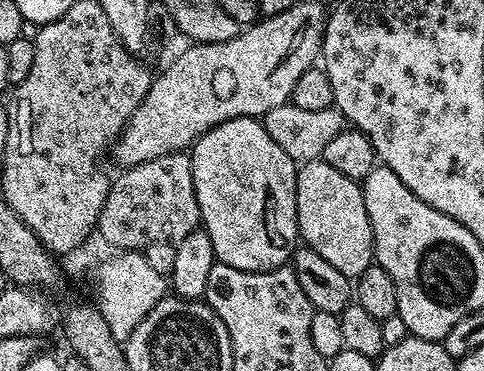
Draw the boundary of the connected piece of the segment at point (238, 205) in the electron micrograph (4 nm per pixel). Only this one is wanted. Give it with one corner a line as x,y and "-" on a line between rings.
236,118
235,120
227,120
223,124
219,124
215,128
207,131
202,138
197,139
191,147
191,157
193,160
193,179
195,180
195,196
199,204
199,212
201,213
201,226
207,232
207,236
211,236
211,244
213,245
213,256
220,262
227,264
229,267
239,268
240,271
267,271
276,270
278,267
286,265
292,259
293,251
299,245
299,235
297,232
297,171
298,163
291,160
291,156
287,156
287,152
283,152
283,148
279,148
279,144
275,144
275,140
271,140
271,136
266,132
264,125
256,118

